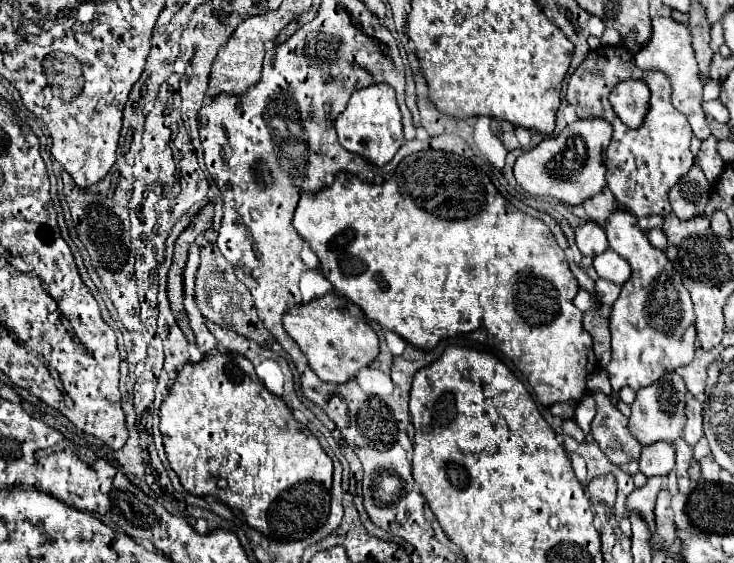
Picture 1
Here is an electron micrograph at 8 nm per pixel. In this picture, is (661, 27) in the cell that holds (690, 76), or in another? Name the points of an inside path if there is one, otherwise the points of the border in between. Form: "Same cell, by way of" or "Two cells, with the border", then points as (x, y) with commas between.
Same cell, by way of (672, 52)

